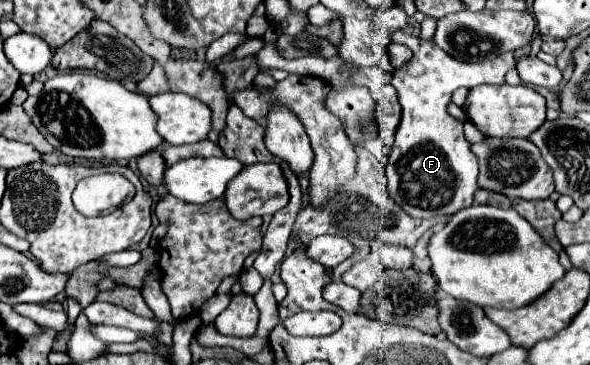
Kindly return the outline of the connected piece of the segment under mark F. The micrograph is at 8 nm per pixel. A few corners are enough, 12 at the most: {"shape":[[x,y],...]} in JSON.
{"shape":[[394,31],[402,123],[386,165],[412,217],[454,215],[478,159],[448,115],[458,87],[500,85],[514,53],[482,63]]}

